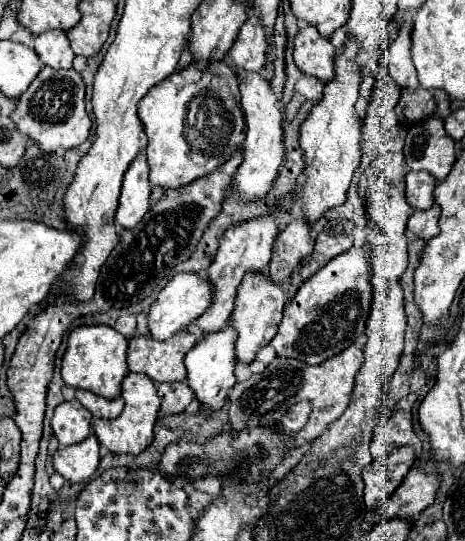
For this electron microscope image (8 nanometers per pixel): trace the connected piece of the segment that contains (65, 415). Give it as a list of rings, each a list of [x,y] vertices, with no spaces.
[[[64,401],[54,409],[52,429],[62,445],[76,445],[90,435],[92,415],[78,401]]]

